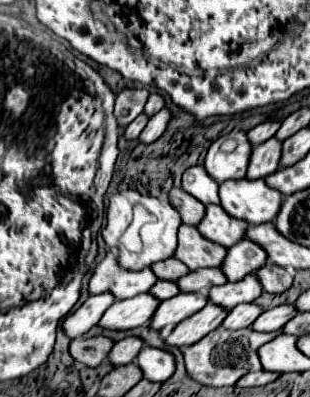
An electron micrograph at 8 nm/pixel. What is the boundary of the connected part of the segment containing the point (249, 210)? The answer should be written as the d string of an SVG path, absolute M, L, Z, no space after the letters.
M263 178L225 180L219 188L219 198L229 214L247 220L249 224L273 220L283 202L283 194L277 188L271 188Z

